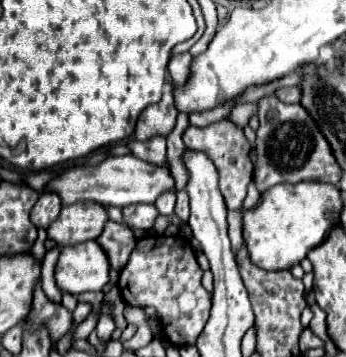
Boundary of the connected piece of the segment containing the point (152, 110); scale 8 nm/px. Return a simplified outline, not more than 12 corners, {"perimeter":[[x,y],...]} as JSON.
{"perimeter":[[174,84],[146,108],[136,124],[136,140],[168,136],[176,124]]}

